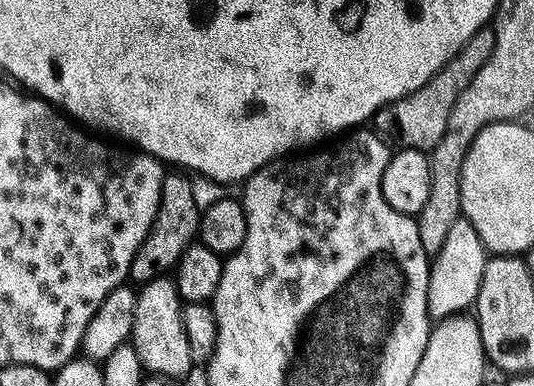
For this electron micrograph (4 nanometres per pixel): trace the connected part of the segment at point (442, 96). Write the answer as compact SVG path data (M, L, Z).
M486 27L475 31L475 35L467 39L467 43L461 47L460 51L426 85L419 87L419 91L400 97L398 101L393 102L391 106L393 125L397 128L398 135L401 136L402 146L432 151L435 143L443 139L443 131L447 131L447 119L451 119L451 111L459 95L463 95L467 83L475 79L479 67L483 67L483 63L491 59L491 51L494 47L495 35L492 28Z

